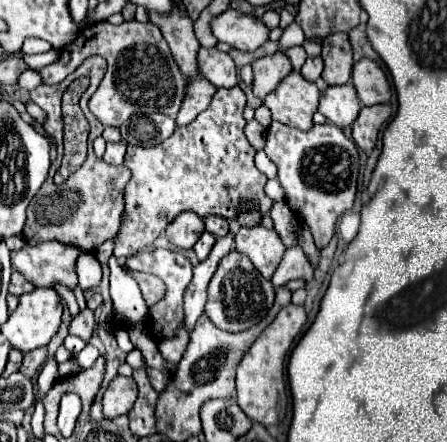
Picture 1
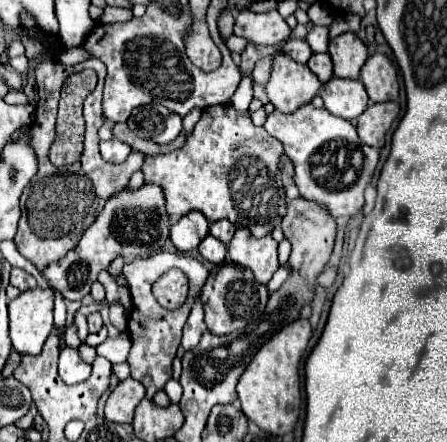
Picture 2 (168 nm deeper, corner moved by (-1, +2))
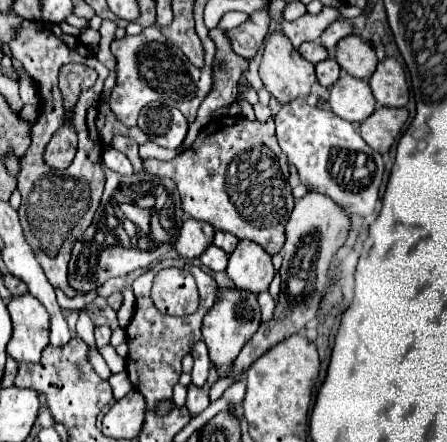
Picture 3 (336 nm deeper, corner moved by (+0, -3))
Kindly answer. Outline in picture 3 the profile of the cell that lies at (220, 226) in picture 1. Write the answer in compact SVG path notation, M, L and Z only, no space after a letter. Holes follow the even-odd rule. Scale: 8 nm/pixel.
M217 231L215 233L215 241L213 241L219 249L223 249L225 253L231 253L235 247L237 247L237 243L239 243L239 239L235 237L235 235L231 235L231 233L225 233L225 231Z

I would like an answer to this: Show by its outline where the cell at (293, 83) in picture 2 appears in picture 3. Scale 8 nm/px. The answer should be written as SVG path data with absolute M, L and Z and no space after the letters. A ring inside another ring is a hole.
M273 33L269 37L269 41L265 43L265 53L261 59L261 67L259 67L259 75L261 81L265 85L265 89L279 101L279 103L289 103L293 99L305 99L311 93L311 87L317 83L315 77L315 65L311 65L309 61L305 61L297 49L289 43L289 39L285 39L285 35Z

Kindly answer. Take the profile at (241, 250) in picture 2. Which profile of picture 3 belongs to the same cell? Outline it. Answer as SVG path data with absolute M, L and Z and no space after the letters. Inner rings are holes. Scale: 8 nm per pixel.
M239 241L237 249L229 255L225 271L235 287L253 293L267 291L275 275L271 255L253 241Z

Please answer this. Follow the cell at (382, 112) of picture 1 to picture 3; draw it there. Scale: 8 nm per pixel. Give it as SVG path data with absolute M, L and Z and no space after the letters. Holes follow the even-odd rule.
M379 107L373 115L369 115L361 123L361 129L359 129L361 137L373 151L385 155L393 145L397 133L401 131L403 123L407 121L407 117L409 117L407 109Z

